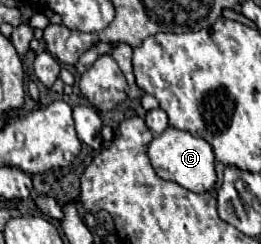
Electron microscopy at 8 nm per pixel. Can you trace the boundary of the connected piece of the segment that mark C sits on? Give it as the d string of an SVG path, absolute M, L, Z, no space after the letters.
M169 126L163 134L159 134L151 140L147 154L149 154L151 166L153 166L153 170L157 172L159 178L177 182L191 192L213 190L215 180L217 180L215 156L213 156L211 144L205 138L199 138L199 136L193 136L191 132Z

